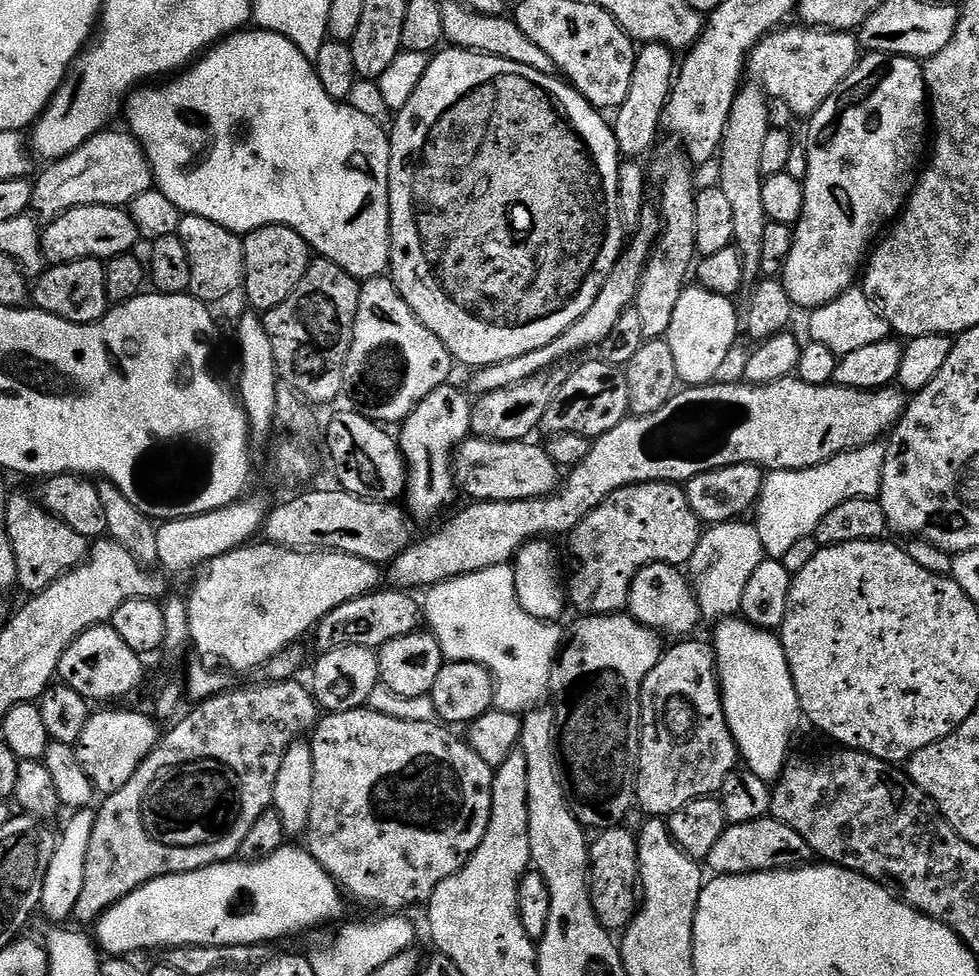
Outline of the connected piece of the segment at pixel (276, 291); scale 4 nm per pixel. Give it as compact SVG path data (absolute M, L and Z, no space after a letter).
M271 224L265 228L259 228L253 232L247 233L243 237L244 242L244 287L243 295L248 295L248 300L253 304L257 313L263 314L274 310L274 306L282 306L282 302L286 302L286 298L290 298L290 294L294 290L294 286L298 286L298 282L302 282L302 274L306 274L310 263L310 249L308 243L304 241L294 230L290 230L286 226L278 226Z

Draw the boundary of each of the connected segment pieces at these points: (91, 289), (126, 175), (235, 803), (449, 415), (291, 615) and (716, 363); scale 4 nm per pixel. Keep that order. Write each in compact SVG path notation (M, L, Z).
M79 260L45 267L31 285L31 303L41 308L43 312L54 314L66 322L99 324L100 319L107 314L110 307L106 294L104 265L105 261L102 260Z
M105 130L94 134L78 150L66 154L60 160L49 163L32 185L32 207L41 221L54 220L66 210L78 206L105 204L111 208L124 208L142 194L153 191L152 167L144 147L127 130Z
M199 760L183 764L177 768L166 768L159 778L146 790L146 798L142 802L142 822L146 830L158 842L175 848L189 848L199 844L211 844L232 828L240 813L240 790L232 771L216 760Z
M449 382L438 386L399 425L398 447L404 456L404 463L410 469L410 479L406 489L406 511L413 521L432 520L455 496L458 496L454 453L460 444L469 439L472 427L470 414L472 400L469 393L455 388Z
M249 542L242 548L209 560L195 577L192 593L187 593L190 618L190 644L200 656L213 656L225 664L225 669L248 672L251 668L263 669L283 648L293 647L299 636L313 631L326 614L359 596L367 596L381 587L381 565L354 554L323 550L297 550L280 548L267 542Z
M685 287L682 298L678 298L666 337L678 366L678 378L684 386L713 383L728 360L728 351L736 344L736 328L738 332L738 308L736 312L729 297L713 292L711 288L692 287Z

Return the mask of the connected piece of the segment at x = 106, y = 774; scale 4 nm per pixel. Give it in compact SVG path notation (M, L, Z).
M124 706L109 708L112 708L109 712L93 711L89 715L86 730L82 730L82 738L78 738L74 745L78 762L82 762L82 770L86 770L86 778L90 778L101 797L114 794L114 790L120 789L128 781L134 770L138 770L138 766L148 757L150 750L154 750L162 735L151 715L127 712Z

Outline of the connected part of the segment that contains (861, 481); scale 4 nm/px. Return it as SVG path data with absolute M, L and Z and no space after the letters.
M877 442L843 452L816 467L767 473L754 509L754 523L765 555L781 561L799 539L815 535L819 522L835 506L858 497L879 497L885 450L886 446Z

